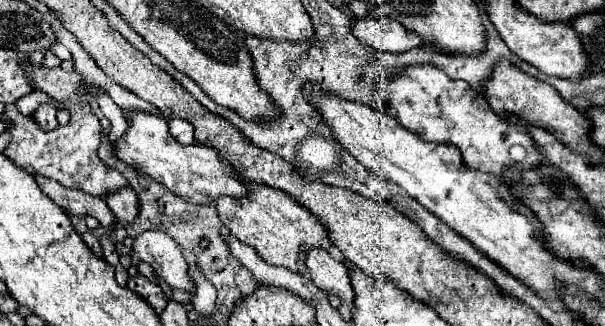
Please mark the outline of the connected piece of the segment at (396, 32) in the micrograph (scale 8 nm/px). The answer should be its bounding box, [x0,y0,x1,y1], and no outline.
[352,17,422,53]

